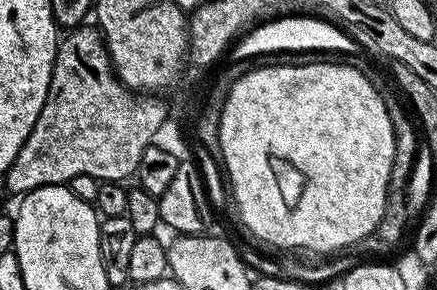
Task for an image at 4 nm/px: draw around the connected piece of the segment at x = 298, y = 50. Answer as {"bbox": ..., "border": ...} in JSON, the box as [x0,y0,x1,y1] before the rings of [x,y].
{"bbox":[232,16,363,62],"border":[[[282,16],[268,22],[262,22],[254,30],[250,30],[232,47],[232,57],[254,58],[273,54],[279,60],[305,60],[311,62],[335,62],[344,60],[351,62],[362,57],[363,51],[340,25],[321,16]]]}

